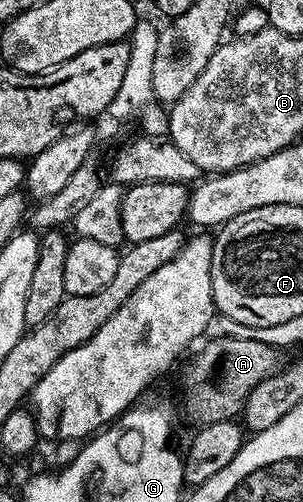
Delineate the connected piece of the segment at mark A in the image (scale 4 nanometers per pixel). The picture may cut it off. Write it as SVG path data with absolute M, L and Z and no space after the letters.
M218 337L207 343L195 355L191 363L191 379L183 383L183 395L187 400L183 407L191 414L195 425L234 420L242 412L245 401L261 381L278 375L285 366L284 352L252 339Z

